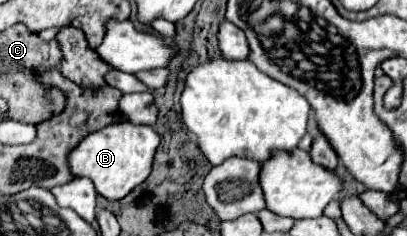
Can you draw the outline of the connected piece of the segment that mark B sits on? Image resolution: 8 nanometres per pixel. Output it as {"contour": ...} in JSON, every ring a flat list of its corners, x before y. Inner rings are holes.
{"contour":[[117,123,117,125,105,127,103,131,87,135,69,153,69,167,75,177,91,179,99,195,103,195,109,201,119,201,127,197,129,191,145,183,145,177,151,173,157,147,159,147,159,135,153,127]]}

